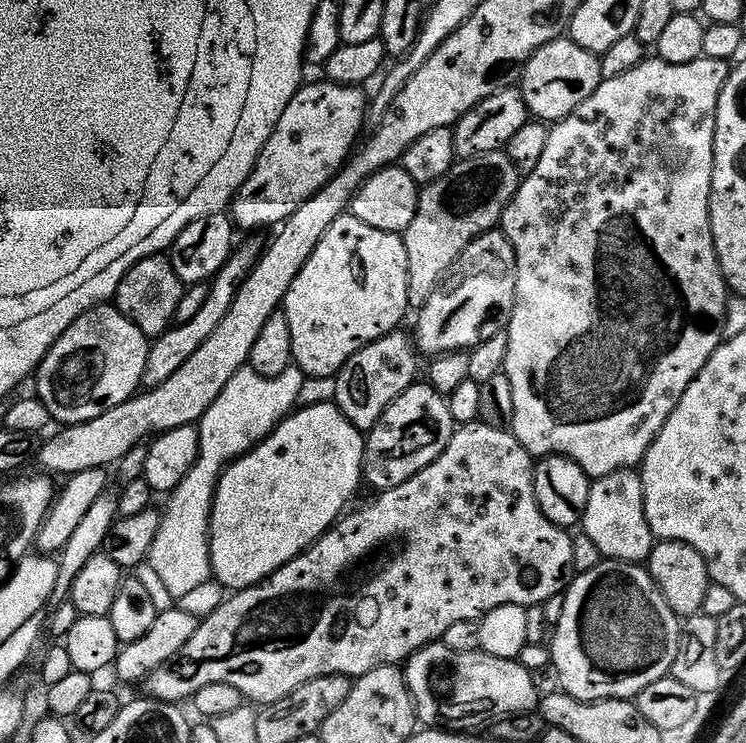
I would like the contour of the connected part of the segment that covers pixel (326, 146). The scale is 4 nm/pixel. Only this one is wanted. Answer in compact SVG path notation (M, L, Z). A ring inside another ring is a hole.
M320 78L317 84L301 83L290 102L286 102L282 118L278 118L278 126L274 126L270 138L266 138L266 146L262 146L252 167L252 173L232 197L230 215L237 229L260 230L256 228L264 228L267 224L283 224L286 217L294 214L294 210L298 210L298 206L302 206L306 198L315 194L343 166L344 161L357 147L356 139L359 138L360 127L364 124L364 112L366 116L366 96L364 100L360 92L363 91L357 85L336 84L327 78Z

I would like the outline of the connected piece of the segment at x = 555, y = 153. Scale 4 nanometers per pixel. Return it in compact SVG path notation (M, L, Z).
M706 55L699 56L694 62L682 62L681 64L671 64L659 58L645 58L638 66L634 66L634 70L626 70L626 74L601 79L600 85L594 90L594 94L590 94L590 98L586 98L581 104L574 106L574 110L570 110L570 114L566 114L549 127L546 147L542 149L542 158L538 158L538 166L534 166L534 170L523 173L514 198L510 198L506 210L500 215L499 231L503 232L504 237L508 239L516 255L514 302L506 329L508 337L506 338L506 362L503 370L506 378L510 378L510 391L514 394L514 418L510 431L516 435L518 442L522 442L522 446L526 446L526 450L532 457L565 456L578 462L578 466L582 466L582 470L590 478L605 476L619 468L632 468L639 465L644 459L646 450L651 446L652 439L656 437L658 430L662 430L670 410L674 410L678 398L682 398L686 386L690 386L690 382L696 377L698 370L702 370L706 358L710 358L710 354L714 354L714 350L719 346L724 330L724 315L730 289L724 283L724 275L718 266L718 258L714 250L714 238L710 234L710 174L714 170L714 126L716 125L718 94L726 82L729 67L729 61L710 58Z

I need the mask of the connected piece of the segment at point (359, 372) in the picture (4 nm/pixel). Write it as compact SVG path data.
M393 330L384 336L379 336L374 342L362 346L336 371L336 387L332 400L336 409L348 419L362 434L367 434L382 418L382 410L402 394L417 379L416 356L418 349L413 337L404 330Z

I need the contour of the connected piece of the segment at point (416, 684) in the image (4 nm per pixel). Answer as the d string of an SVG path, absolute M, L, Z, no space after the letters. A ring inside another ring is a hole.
M443 642L427 644L402 664L406 686L410 690L417 721L424 726L436 726L439 720L452 720L467 712L492 712L493 717L506 716L510 712L531 712L538 704L538 691L533 673L520 665L519 659L494 658L494 654L482 651L450 650Z

